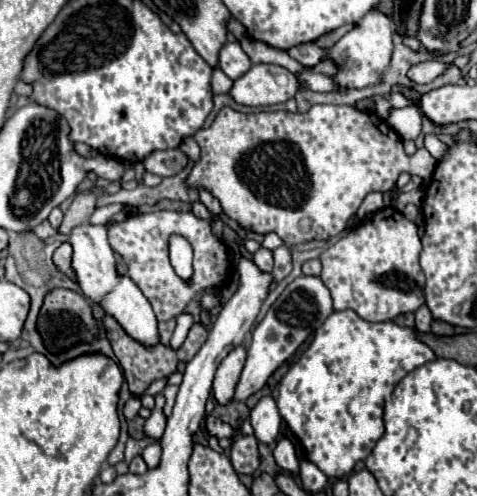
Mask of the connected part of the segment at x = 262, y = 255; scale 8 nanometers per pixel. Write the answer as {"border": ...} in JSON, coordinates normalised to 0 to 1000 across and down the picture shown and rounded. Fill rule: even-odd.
{"border":[[[543,498],[539,510],[530,514],[530,530],[535,530],[551,550],[564,550],[568,538],[572,538],[572,514],[568,514],[568,506]]]}

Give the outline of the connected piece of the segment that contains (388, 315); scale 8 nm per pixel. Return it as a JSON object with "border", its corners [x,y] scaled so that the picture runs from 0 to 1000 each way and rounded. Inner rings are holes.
{"border":[[[803,417],[799,425],[786,429],[786,438],[736,462],[702,494],[694,494],[669,514],[669,526],[677,534],[673,567],[694,587],[698,619],[706,627],[744,623],[753,639],[761,639],[765,647],[820,647],[841,631],[874,627],[891,611],[887,595],[891,554],[878,538],[878,510],[883,510],[883,482],[874,470],[874,454],[857,446],[845,429],[836,429],[828,417]]]}

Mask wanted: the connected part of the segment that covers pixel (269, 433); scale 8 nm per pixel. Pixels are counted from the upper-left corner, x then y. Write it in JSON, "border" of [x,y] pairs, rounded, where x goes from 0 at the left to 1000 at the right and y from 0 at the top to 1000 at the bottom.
{"border":[[[551,800],[522,833],[522,849],[530,861],[530,877],[547,893],[572,893],[585,877],[589,837],[581,829],[581,813],[568,800]]]}

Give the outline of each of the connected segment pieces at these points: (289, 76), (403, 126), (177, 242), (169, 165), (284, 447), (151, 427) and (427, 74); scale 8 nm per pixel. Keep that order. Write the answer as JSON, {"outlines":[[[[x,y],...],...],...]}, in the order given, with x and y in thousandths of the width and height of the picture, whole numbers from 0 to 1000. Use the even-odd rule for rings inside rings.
{"outlines":[[[[530,131],[514,151],[505,151],[480,192],[501,212],[518,216],[556,216],[610,200],[623,188],[627,171],[614,147],[581,131]]],[[[845,216],[845,220],[816,220],[811,248],[845,276],[845,280],[870,280],[883,264],[883,228],[870,216]]],[[[363,474],[354,482],[354,518],[358,518],[358,534],[367,550],[384,563],[384,567],[400,567],[405,558],[405,502],[396,494],[396,486],[379,474]]],[[[346,300],[346,304],[321,304],[300,321],[300,333],[312,349],[325,349],[333,357],[354,357],[375,349],[392,329],[392,317],[375,300]]],[[[602,881],[585,885],[581,897],[577,897],[577,905],[572,905],[572,921],[577,921],[581,938],[585,938],[593,950],[602,950],[602,954],[610,954],[610,958],[623,954],[623,946],[627,946],[627,925],[623,925],[623,909],[618,909],[618,897],[610,893],[610,885],[602,885]]],[[[338,792],[325,796],[325,825],[321,825],[317,841],[312,841],[308,853],[304,853],[304,873],[308,873],[312,881],[321,881],[321,885],[338,885],[338,877],[342,877],[342,869],[346,869],[350,845],[346,845],[346,833],[342,833],[342,813],[346,813],[342,796],[338,796]]],[[[895,123],[866,131],[857,139],[857,159],[870,167],[904,167],[916,151],[925,151],[933,139],[920,139],[920,123]]]]}

